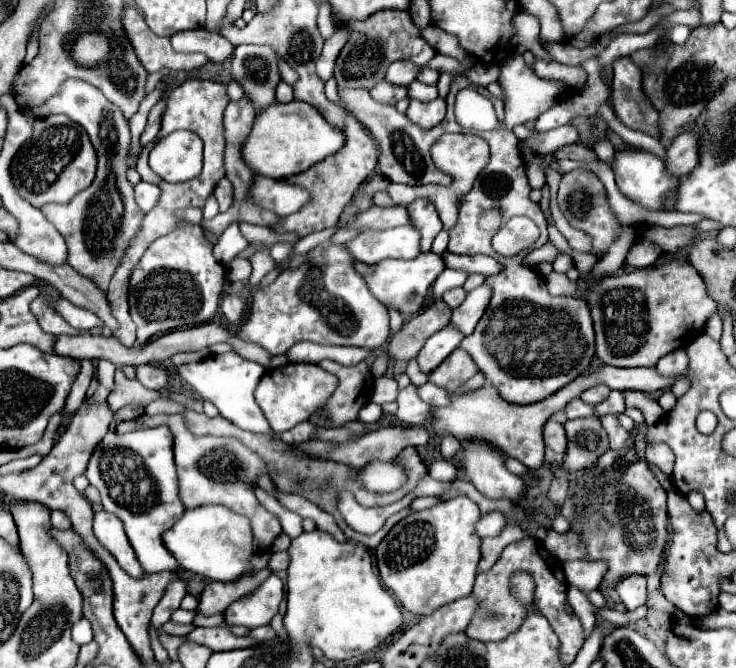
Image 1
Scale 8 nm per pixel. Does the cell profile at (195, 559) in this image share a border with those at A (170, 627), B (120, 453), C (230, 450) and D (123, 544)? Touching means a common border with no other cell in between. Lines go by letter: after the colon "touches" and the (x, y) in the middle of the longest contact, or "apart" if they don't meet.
A: apart
B: touches (167, 547)
C: touches (233, 512)
D: apart

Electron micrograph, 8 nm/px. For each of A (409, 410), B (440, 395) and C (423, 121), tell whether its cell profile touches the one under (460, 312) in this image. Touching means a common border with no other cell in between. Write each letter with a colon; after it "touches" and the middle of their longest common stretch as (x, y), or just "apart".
A: apart
B: apart
C: apart

